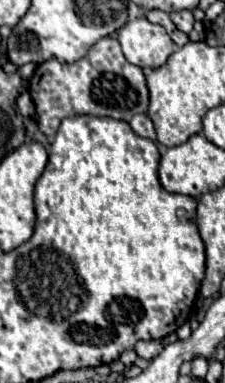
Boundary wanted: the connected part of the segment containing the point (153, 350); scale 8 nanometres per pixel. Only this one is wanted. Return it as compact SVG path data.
M139 341L135 345L135 351L139 357L151 361L153 357L157 357L163 351L163 341Z

